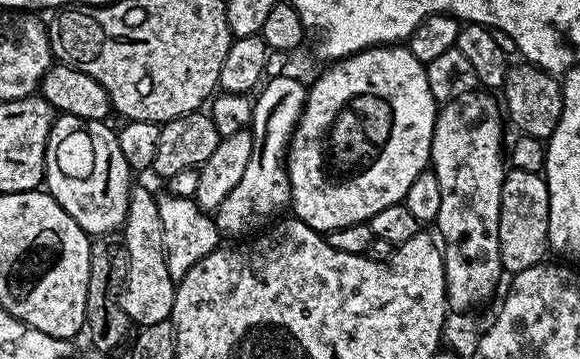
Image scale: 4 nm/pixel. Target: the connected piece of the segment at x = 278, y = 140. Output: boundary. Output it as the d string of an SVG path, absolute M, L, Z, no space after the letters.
M289 78L269 79L267 83L259 89L259 92L261 91L260 97L258 95L255 97L252 110L252 122L250 125L252 134L252 153L250 154L250 162L246 166L245 172L242 174L242 182L238 182L238 186L234 186L234 190L230 190L230 194L227 198L214 209L216 228L219 230L221 237L247 237L249 233L256 230L251 230L251 228L258 227L263 220L269 219L268 221L271 221L273 218L279 217L281 215L279 212L282 211L283 208L287 209L289 207L292 198L292 187L288 181L286 149L289 140L292 138L292 131L296 129L296 124L300 121L300 115L304 112L306 88L305 85L300 85L298 81L288 79Z

